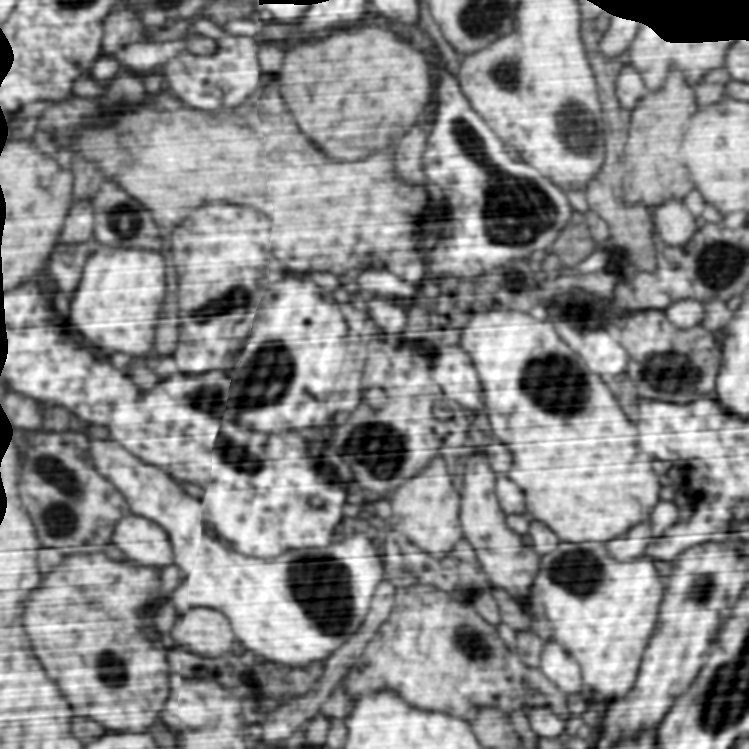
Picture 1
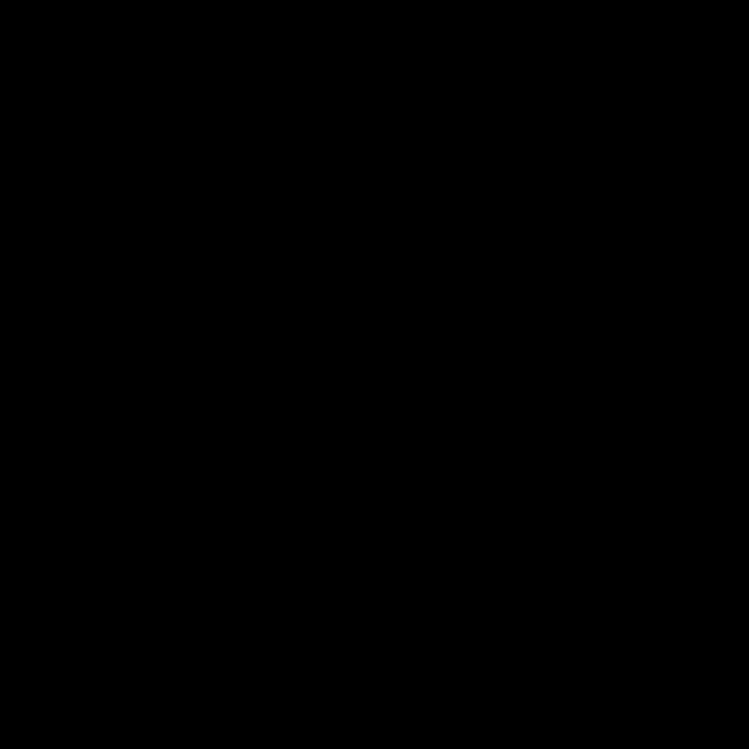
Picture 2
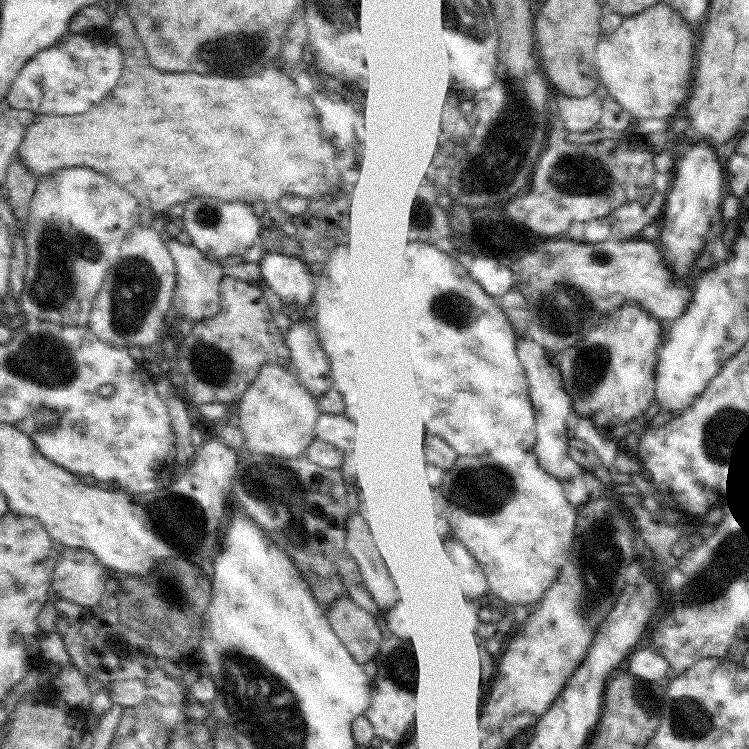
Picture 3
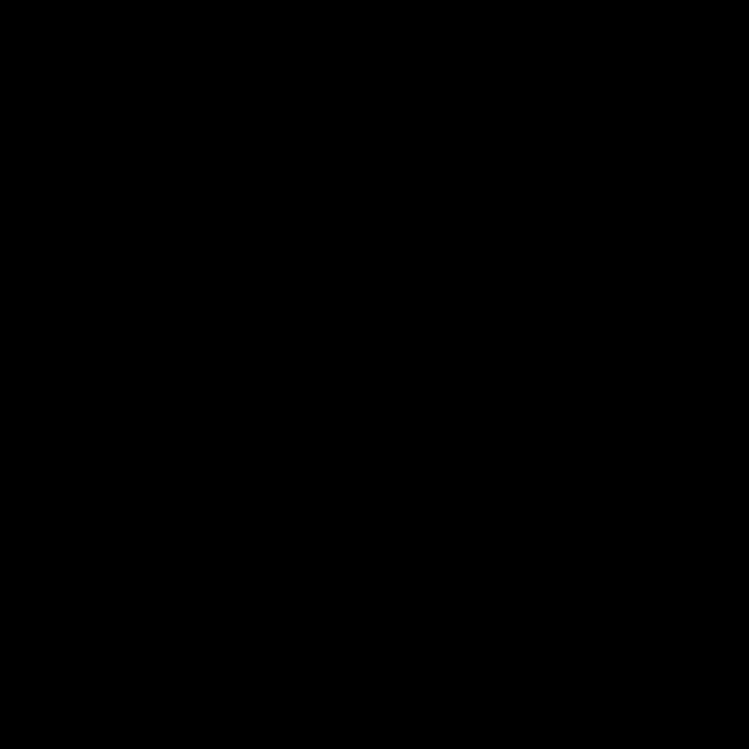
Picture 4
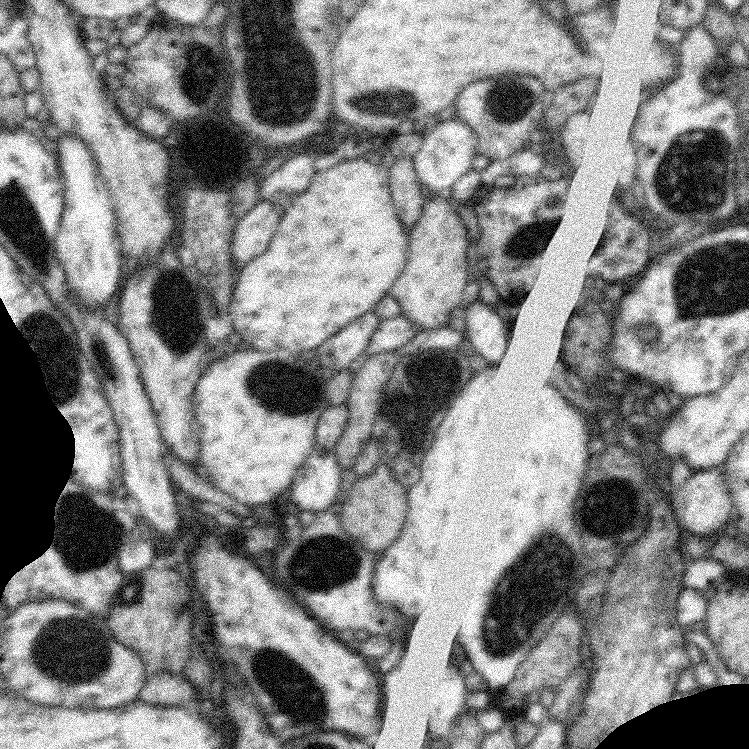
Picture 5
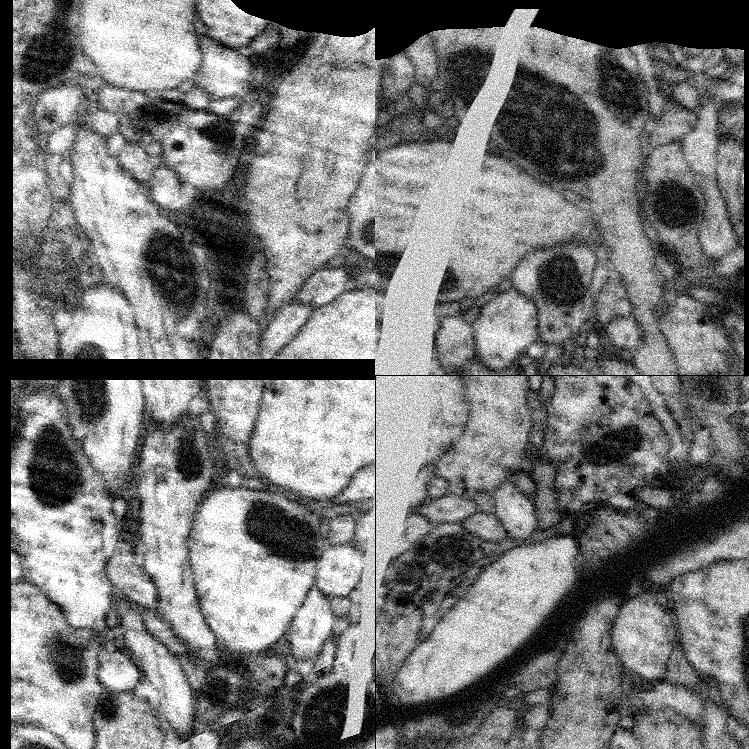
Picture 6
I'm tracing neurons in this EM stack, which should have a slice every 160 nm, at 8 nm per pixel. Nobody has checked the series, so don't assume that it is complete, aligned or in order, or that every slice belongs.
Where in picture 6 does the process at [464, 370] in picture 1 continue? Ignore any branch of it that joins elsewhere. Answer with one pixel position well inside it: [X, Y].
[505, 328]

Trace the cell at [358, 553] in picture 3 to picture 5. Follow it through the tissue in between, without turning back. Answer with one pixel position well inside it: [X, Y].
[368, 385]

